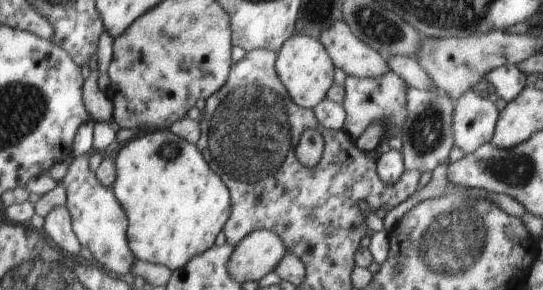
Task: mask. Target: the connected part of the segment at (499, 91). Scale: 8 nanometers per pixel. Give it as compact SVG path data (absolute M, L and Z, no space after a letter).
M505 66L489 70L483 80L494 86L497 97L510 103L526 87L527 76L516 66Z

